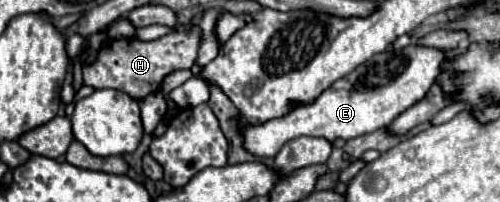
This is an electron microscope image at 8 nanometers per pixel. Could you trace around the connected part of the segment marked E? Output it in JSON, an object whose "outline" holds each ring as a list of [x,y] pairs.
{"outline":[[[410,44],[402,50],[390,48],[386,52],[374,54],[374,58],[370,58],[368,62],[354,68],[338,82],[334,82],[334,86],[330,86],[330,90],[324,90],[314,102],[308,102],[306,106],[292,106],[290,114],[284,114],[282,118],[272,118],[270,122],[250,126],[238,114],[236,120],[240,136],[244,140],[242,146],[256,158],[274,158],[286,142],[298,136],[320,136],[334,144],[334,140],[338,138],[350,140],[386,128],[398,114],[402,114],[406,108],[410,108],[414,102],[420,102],[426,96],[428,88],[434,84],[440,72],[442,60],[454,58],[462,52],[464,48],[440,52],[434,48]]]}

